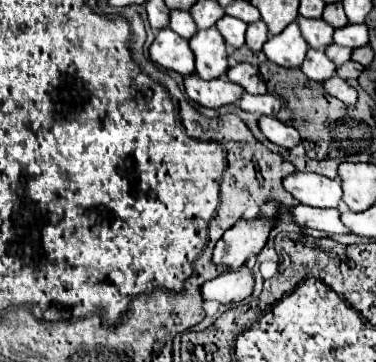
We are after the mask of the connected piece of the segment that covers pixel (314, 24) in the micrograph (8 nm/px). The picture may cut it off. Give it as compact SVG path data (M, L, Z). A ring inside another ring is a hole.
M297 17L297 25L301 29L301 35L309 43L309 47L315 49L325 49L325 45L333 43L333 27L325 23L323 19L307 19L307 17Z

